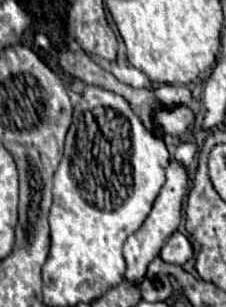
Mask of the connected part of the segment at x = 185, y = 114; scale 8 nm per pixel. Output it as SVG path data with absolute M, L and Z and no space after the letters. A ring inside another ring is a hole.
M176 106L172 110L156 110L154 120L158 128L164 130L164 134L182 136L188 130L188 124L192 122L192 110L186 106Z

